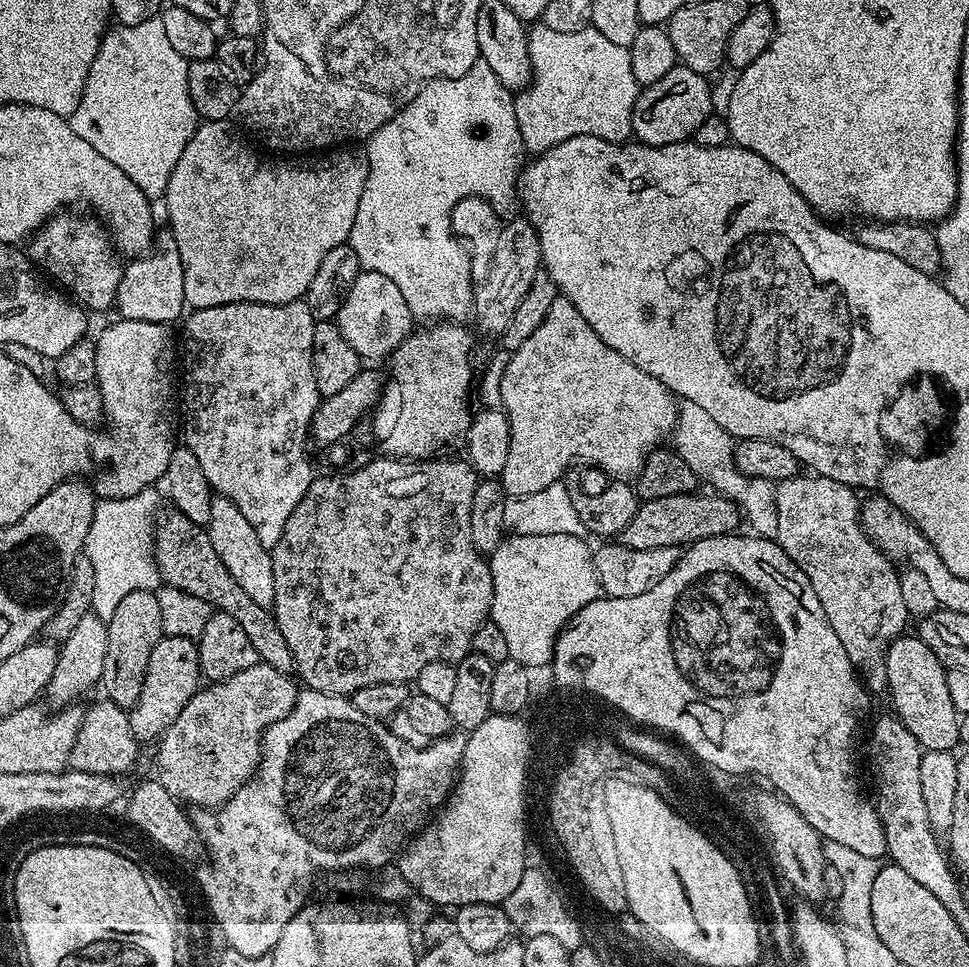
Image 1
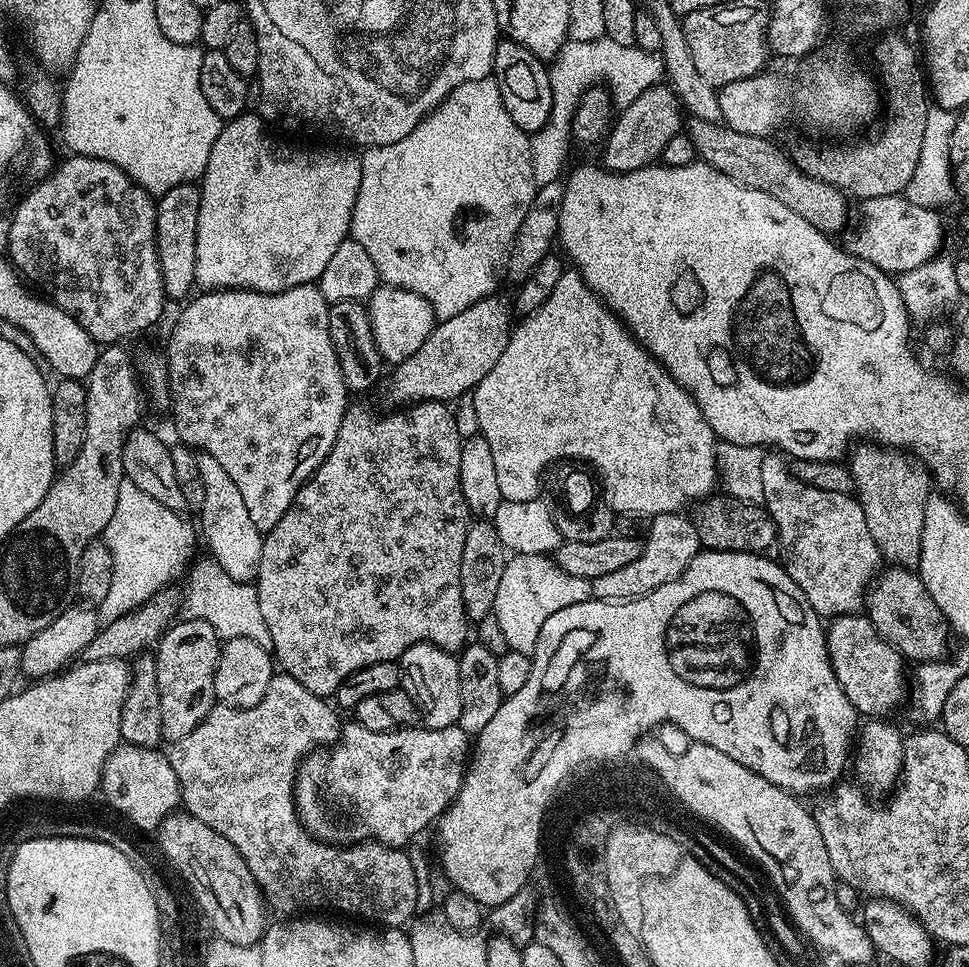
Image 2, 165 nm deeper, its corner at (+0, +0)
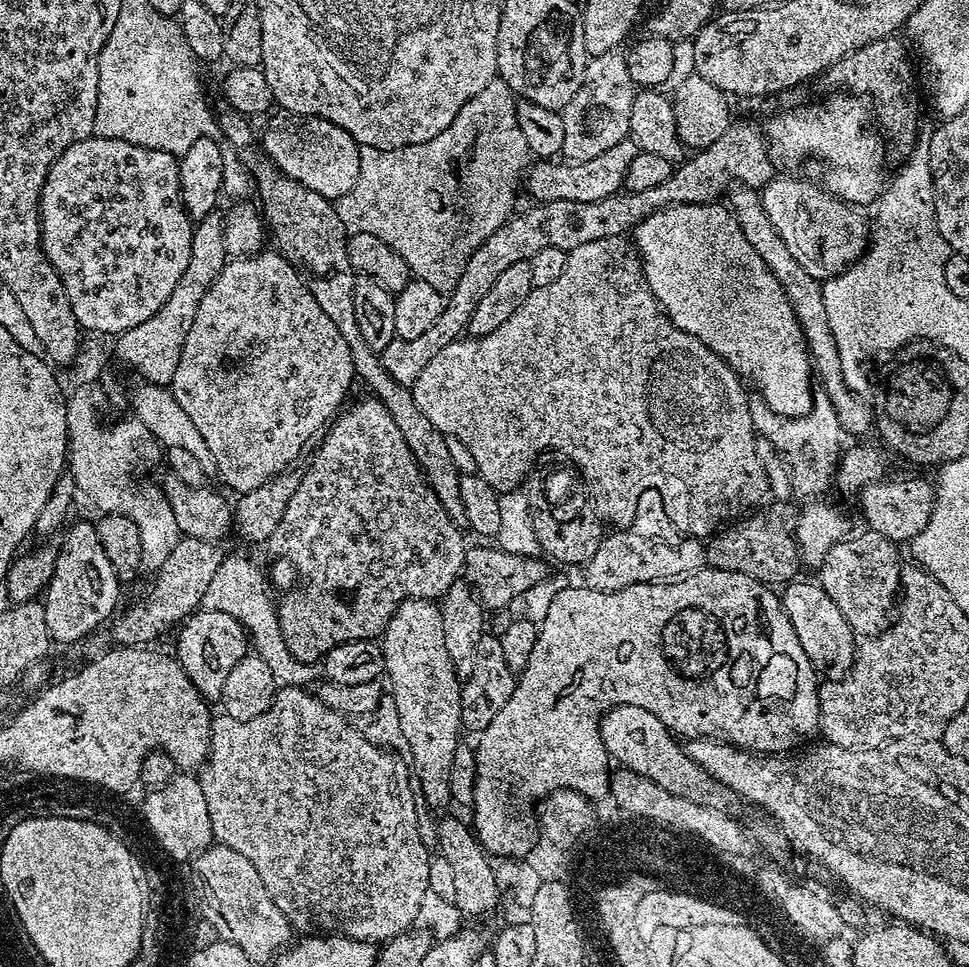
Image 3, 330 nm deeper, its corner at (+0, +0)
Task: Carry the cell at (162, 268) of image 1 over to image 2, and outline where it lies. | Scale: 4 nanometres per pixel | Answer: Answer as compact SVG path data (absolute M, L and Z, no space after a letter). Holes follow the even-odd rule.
M195 183L174 186L163 192L156 200L156 249L164 279L164 295L169 301L180 299L183 301L196 284L194 262L199 205L200 189Z

